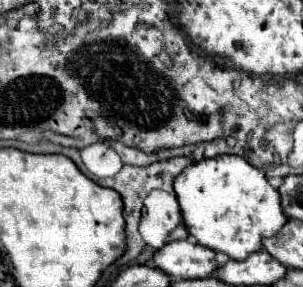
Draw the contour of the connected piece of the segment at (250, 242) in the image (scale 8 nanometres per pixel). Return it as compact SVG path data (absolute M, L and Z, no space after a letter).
M220 155L188 165L174 179L174 191L184 227L196 243L236 261L242 261L250 253L258 251L262 237L276 235L286 221L280 207L280 193L270 187L262 169L252 167L238 155Z

